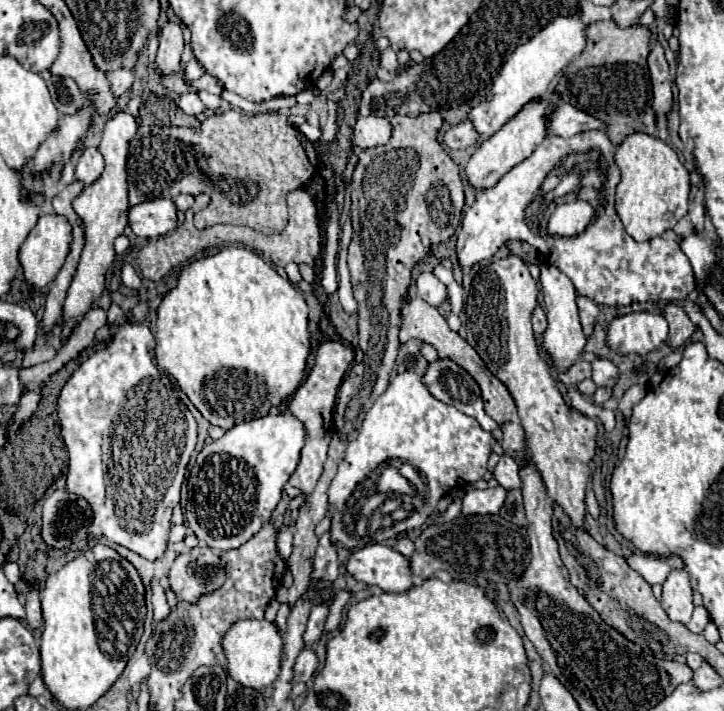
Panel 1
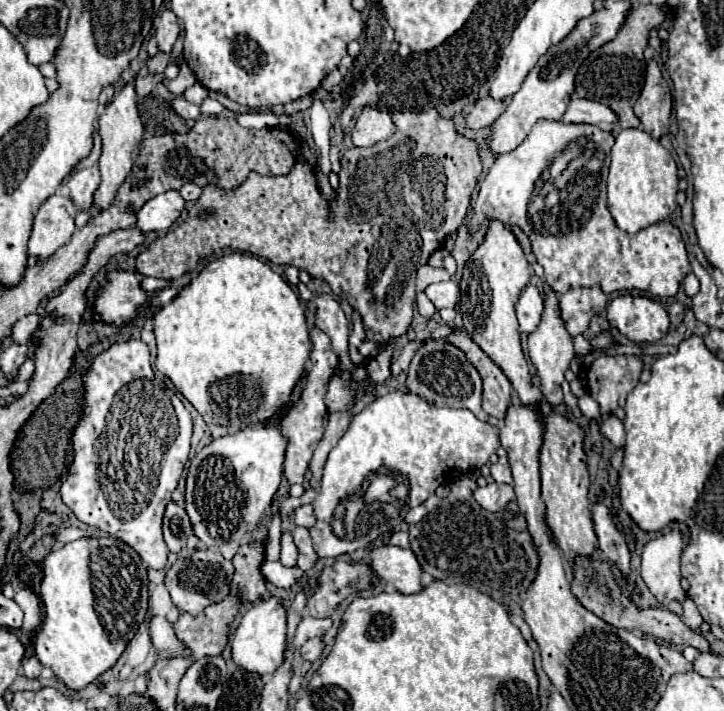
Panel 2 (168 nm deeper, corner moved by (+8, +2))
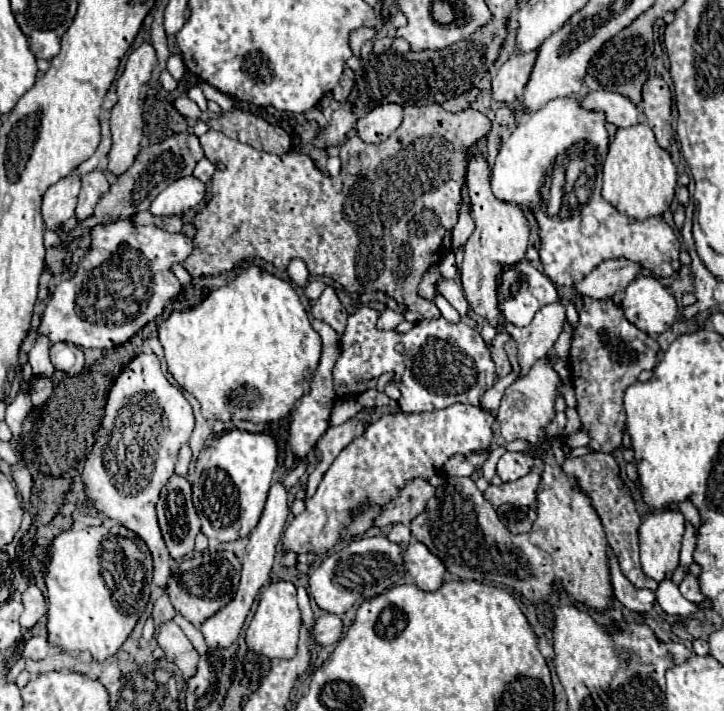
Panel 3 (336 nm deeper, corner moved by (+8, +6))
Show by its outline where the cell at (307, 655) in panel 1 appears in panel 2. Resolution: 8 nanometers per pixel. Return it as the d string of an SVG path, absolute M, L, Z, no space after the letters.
M320 636L310 638L310 640L302 646L302 658L314 662L314 660L322 654L322 650L324 650L324 642L322 642L322 638L320 638Z

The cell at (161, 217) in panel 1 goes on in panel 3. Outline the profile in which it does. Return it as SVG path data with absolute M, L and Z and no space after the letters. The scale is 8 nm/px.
M194 176L180 178L152 200L150 212L154 216L176 216L194 208L202 198L204 198L204 184L200 180L196 180Z

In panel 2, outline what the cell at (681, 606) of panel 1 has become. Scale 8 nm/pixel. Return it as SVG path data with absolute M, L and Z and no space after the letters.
M670 530L652 538L642 550L642 580L662 606L686 598L680 586L680 554L680 530Z

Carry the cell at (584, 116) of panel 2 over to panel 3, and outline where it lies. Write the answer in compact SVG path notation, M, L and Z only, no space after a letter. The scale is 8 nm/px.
M606 90L586 92L580 98L580 108L590 112L604 112L606 122L618 128L626 128L638 122L638 108L628 98L622 98L620 94Z

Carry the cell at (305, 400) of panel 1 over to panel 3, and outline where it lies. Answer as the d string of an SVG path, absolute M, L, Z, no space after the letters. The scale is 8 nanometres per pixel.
M312 320L312 328L320 334L322 338L322 356L318 362L318 368L312 374L310 380L310 392L302 396L298 408L292 412L292 424L290 424L290 448L294 452L294 456L298 460L306 458L306 454L316 446L318 438L326 432L328 422L330 422L330 412L332 412L332 404L336 400L336 392L334 392L334 384L332 384L332 368L336 364L338 352L336 352L336 342L338 342L338 334L324 322L320 320Z

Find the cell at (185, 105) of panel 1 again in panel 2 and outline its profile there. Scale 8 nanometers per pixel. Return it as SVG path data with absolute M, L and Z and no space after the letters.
M176 96L172 102L172 108L178 112L178 116L182 116L184 120L196 120L200 116L200 108L192 102L188 102L184 96Z

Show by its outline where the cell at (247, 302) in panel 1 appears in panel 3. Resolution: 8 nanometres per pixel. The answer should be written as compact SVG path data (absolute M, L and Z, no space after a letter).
M250 264L226 286L212 290L198 306L172 312L158 326L158 338L164 348L168 372L174 380L190 392L202 406L208 420L250 420L276 422L284 418L302 398L304 386L310 384L310 374L318 366L320 336L310 326L308 314L290 282Z

